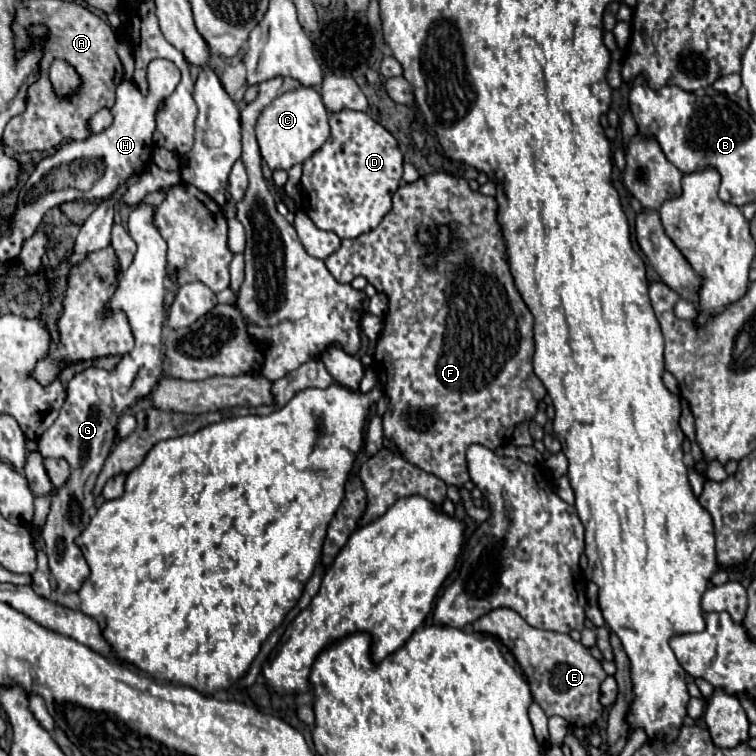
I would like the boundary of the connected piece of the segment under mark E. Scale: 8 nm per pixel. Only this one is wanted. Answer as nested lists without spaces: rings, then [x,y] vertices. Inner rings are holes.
[[[496,608],[484,614],[472,624],[472,628],[474,632],[500,638],[500,642],[510,648],[528,678],[534,702],[546,712],[546,716],[562,716],[572,728],[584,728],[592,726],[602,714],[602,704],[598,698],[606,672],[602,664],[590,656],[588,648],[574,642],[568,634],[538,630],[510,608]]]

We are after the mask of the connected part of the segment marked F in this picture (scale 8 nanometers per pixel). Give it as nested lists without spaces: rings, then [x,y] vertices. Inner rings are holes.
[[[446,172],[420,176],[416,182],[400,186],[394,192],[390,214],[386,214],[386,218],[374,230],[370,230],[370,232],[366,232],[366,234],[362,234],[358,238],[352,238],[352,240],[342,240],[340,248],[334,254],[330,254],[330,258],[326,258],[326,266],[332,272],[332,276],[342,284],[352,282],[356,276],[364,276],[378,292],[384,292],[388,296],[388,314],[384,318],[384,330],[382,330],[382,334],[378,338],[378,344],[376,344],[376,350],[374,350],[374,362],[372,362],[374,372],[376,372],[376,364],[378,364],[380,384],[384,388],[384,394],[388,394],[388,400],[390,400],[388,410],[384,414],[384,434],[386,434],[386,438],[398,448],[402,458],[406,458],[412,466],[418,466],[420,470],[442,478],[446,482],[446,486],[456,486],[458,490],[464,488],[464,484],[470,480],[468,468],[464,468],[466,448],[472,446],[474,442],[478,442],[478,444],[482,444],[486,448],[498,448],[502,444],[508,444],[512,440],[514,428],[524,420],[532,420],[536,416],[538,402],[546,396],[544,384],[540,382],[540,378],[532,370],[532,354],[534,354],[532,314],[530,314],[528,306],[524,304],[520,292],[516,290],[514,278],[512,278],[510,268],[508,268],[506,240],[502,236],[502,226],[498,222],[498,202],[496,202],[496,198],[474,192],[464,178],[454,178],[454,176],[450,176]],[[438,224],[450,224],[452,230],[454,230],[454,240],[450,244],[450,250],[438,262],[438,266],[434,270],[422,268],[422,276],[414,280],[414,266],[424,266],[422,256],[426,254],[426,248],[420,246],[416,234],[422,228],[434,228]]]

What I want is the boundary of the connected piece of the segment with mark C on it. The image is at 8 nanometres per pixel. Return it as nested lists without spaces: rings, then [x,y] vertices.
[[[296,88],[272,100],[256,122],[256,140],[262,160],[270,170],[290,170],[294,164],[304,164],[330,136],[328,112],[320,94],[314,88]]]

